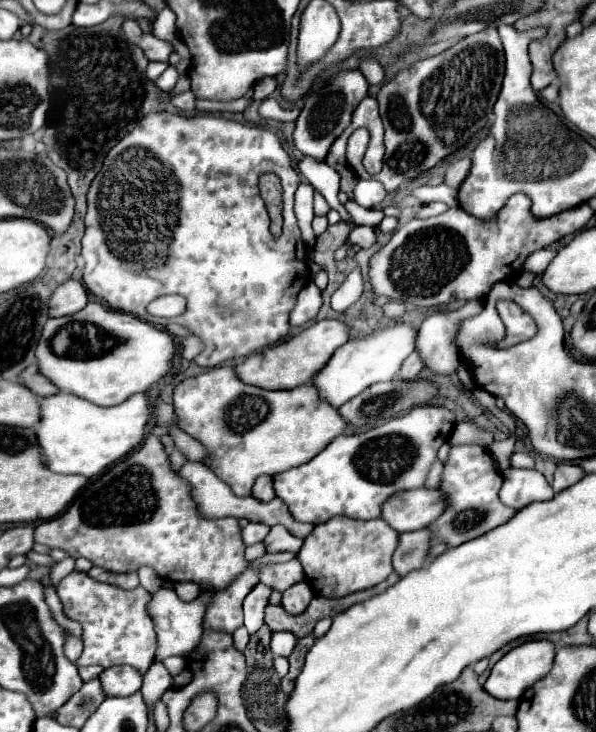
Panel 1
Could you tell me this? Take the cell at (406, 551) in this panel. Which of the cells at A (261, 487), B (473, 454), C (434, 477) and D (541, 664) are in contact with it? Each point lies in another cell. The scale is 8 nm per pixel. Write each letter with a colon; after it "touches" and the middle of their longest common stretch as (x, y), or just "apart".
A: apart
B: touches (431, 534)
C: apart
D: apart

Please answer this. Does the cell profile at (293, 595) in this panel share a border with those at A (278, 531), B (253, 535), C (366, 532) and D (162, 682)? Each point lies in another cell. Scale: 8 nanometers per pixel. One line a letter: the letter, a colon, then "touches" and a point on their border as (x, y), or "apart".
A: apart
B: apart
C: touches (311, 587)
D: apart

